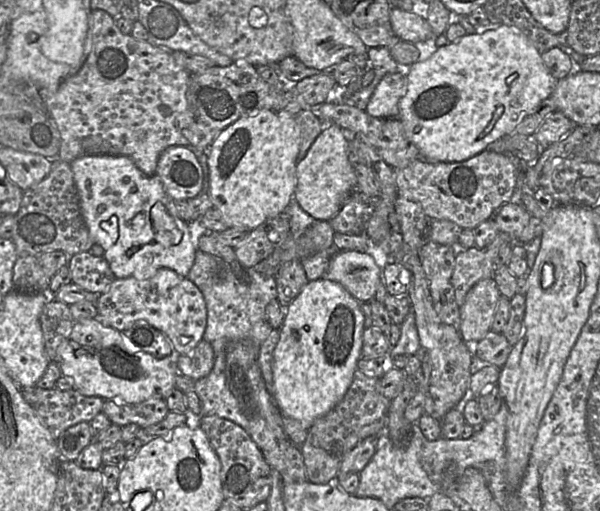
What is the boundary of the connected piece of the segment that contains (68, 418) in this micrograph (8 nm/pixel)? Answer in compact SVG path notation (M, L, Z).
M38 386L25 387L20 393L48 428L57 443L60 435L69 427L80 422L89 422L100 412L104 399L85 396L75 390L42 389Z

